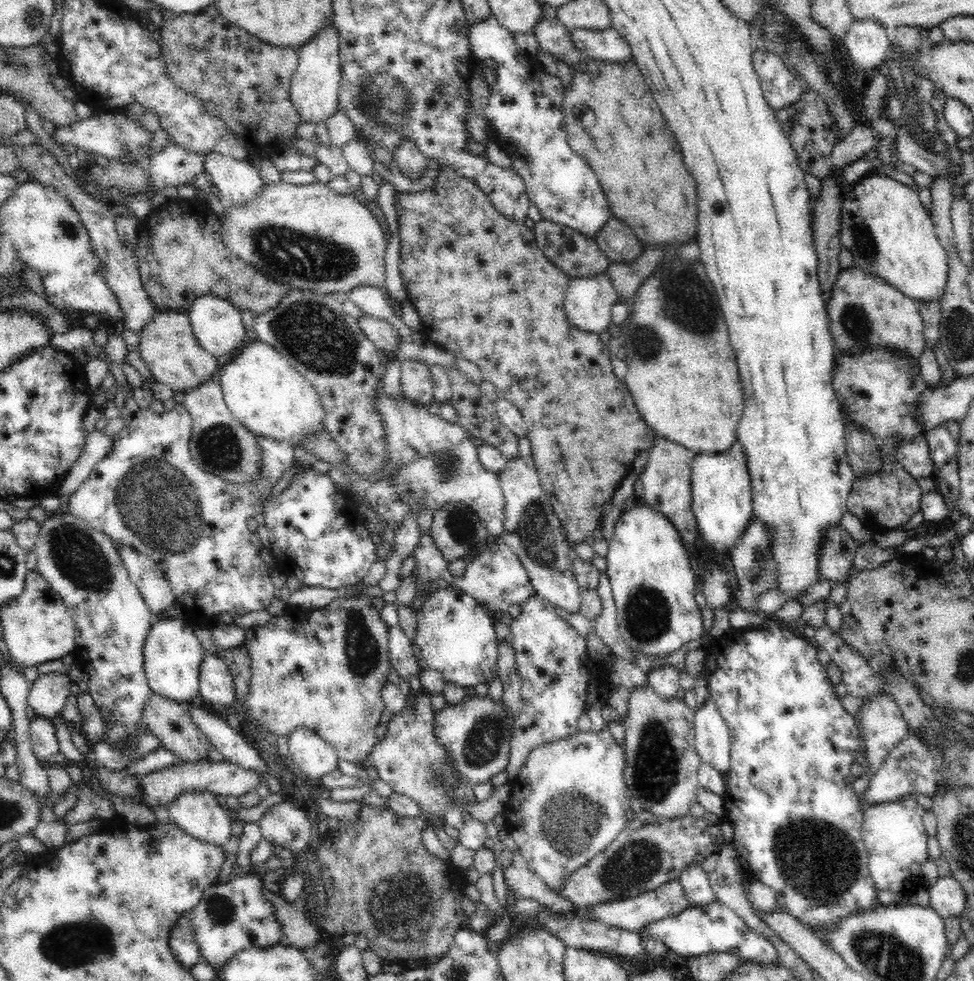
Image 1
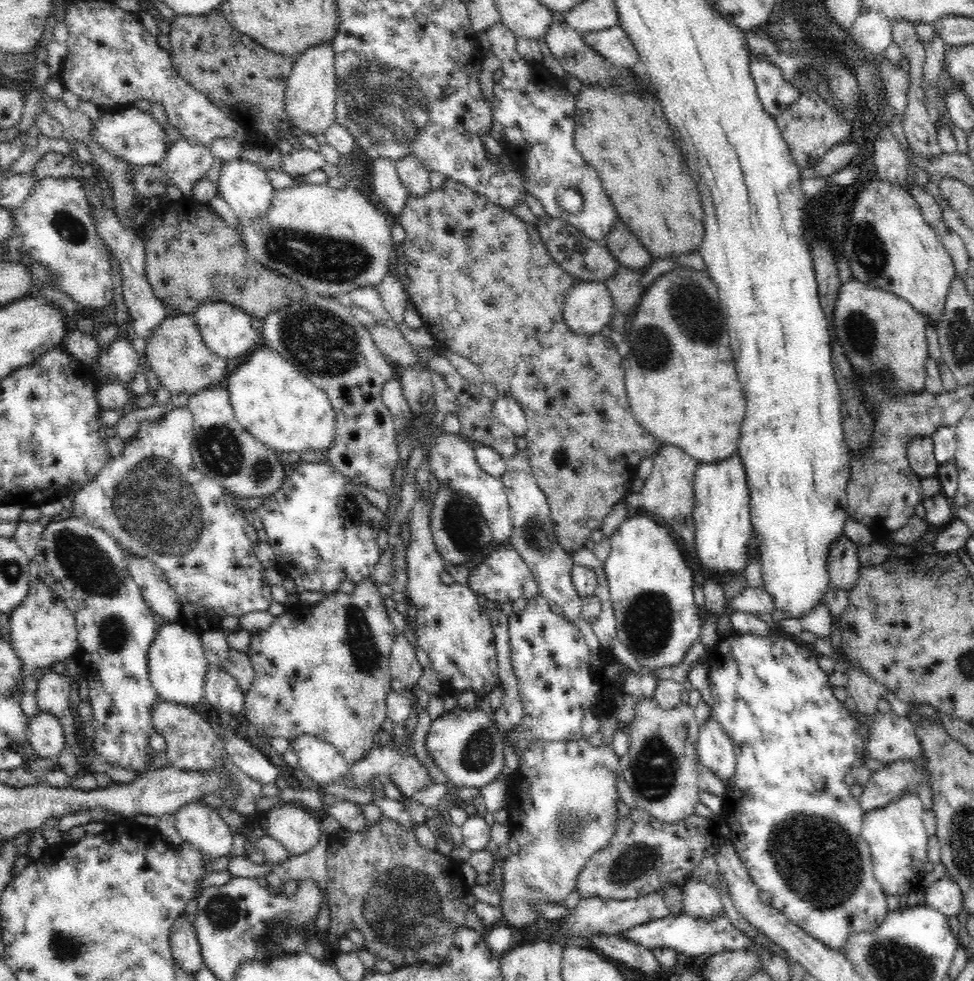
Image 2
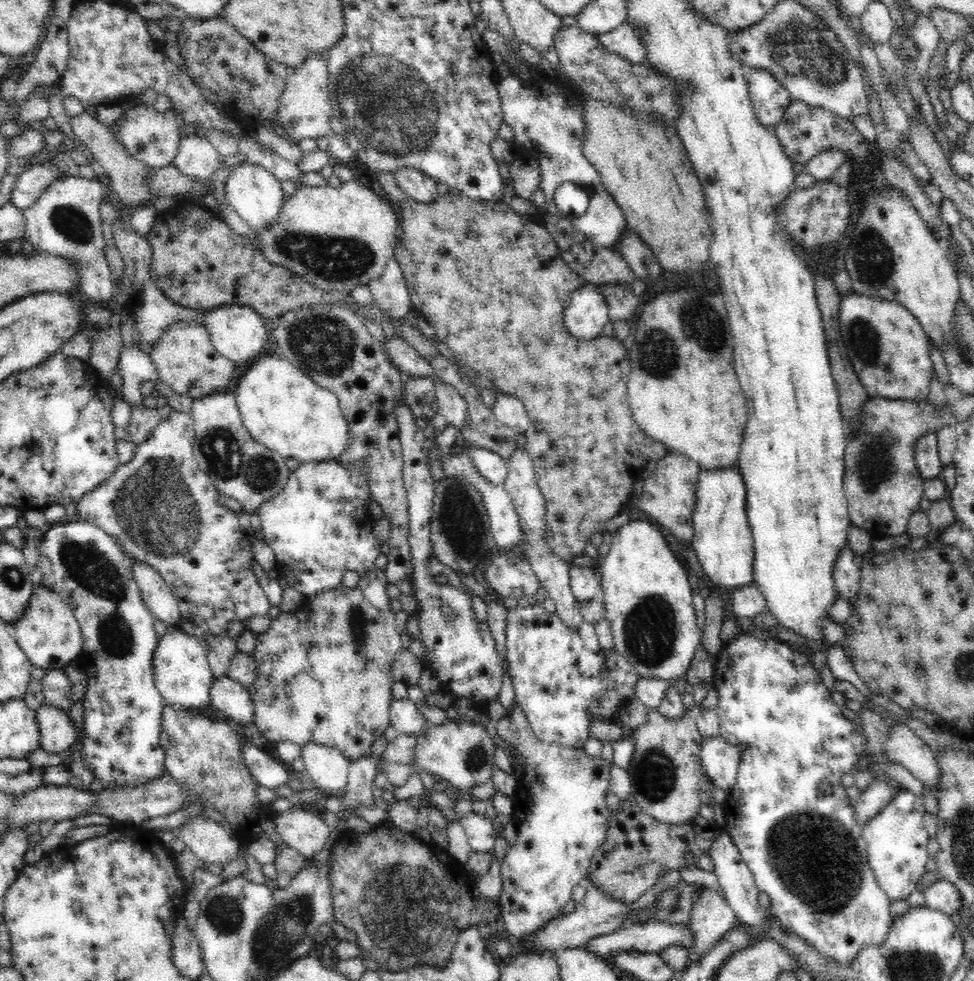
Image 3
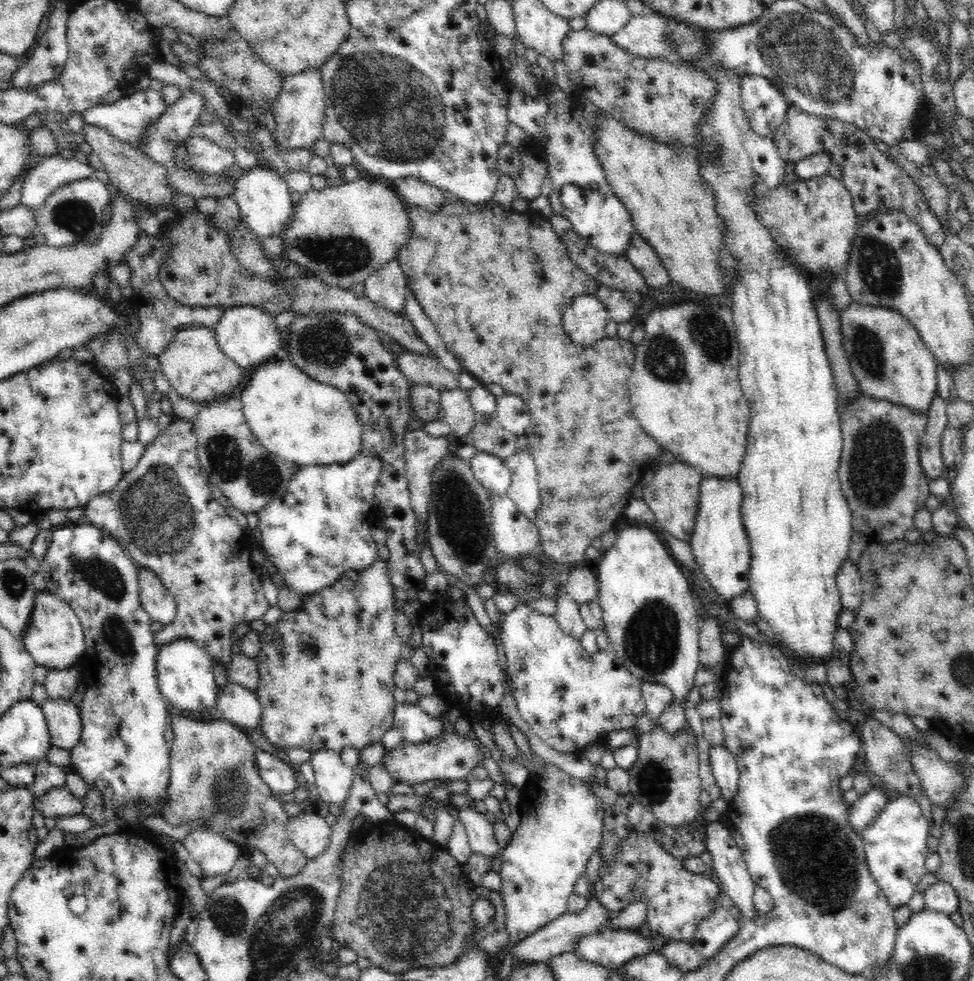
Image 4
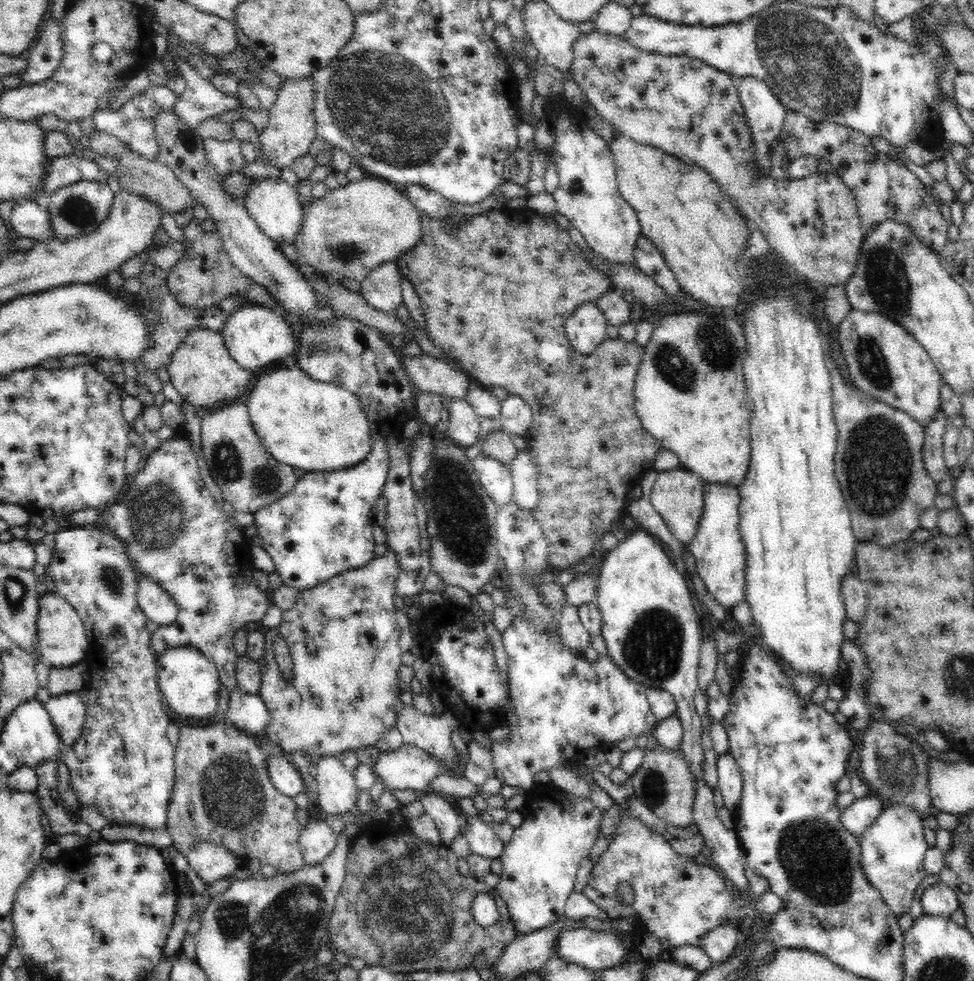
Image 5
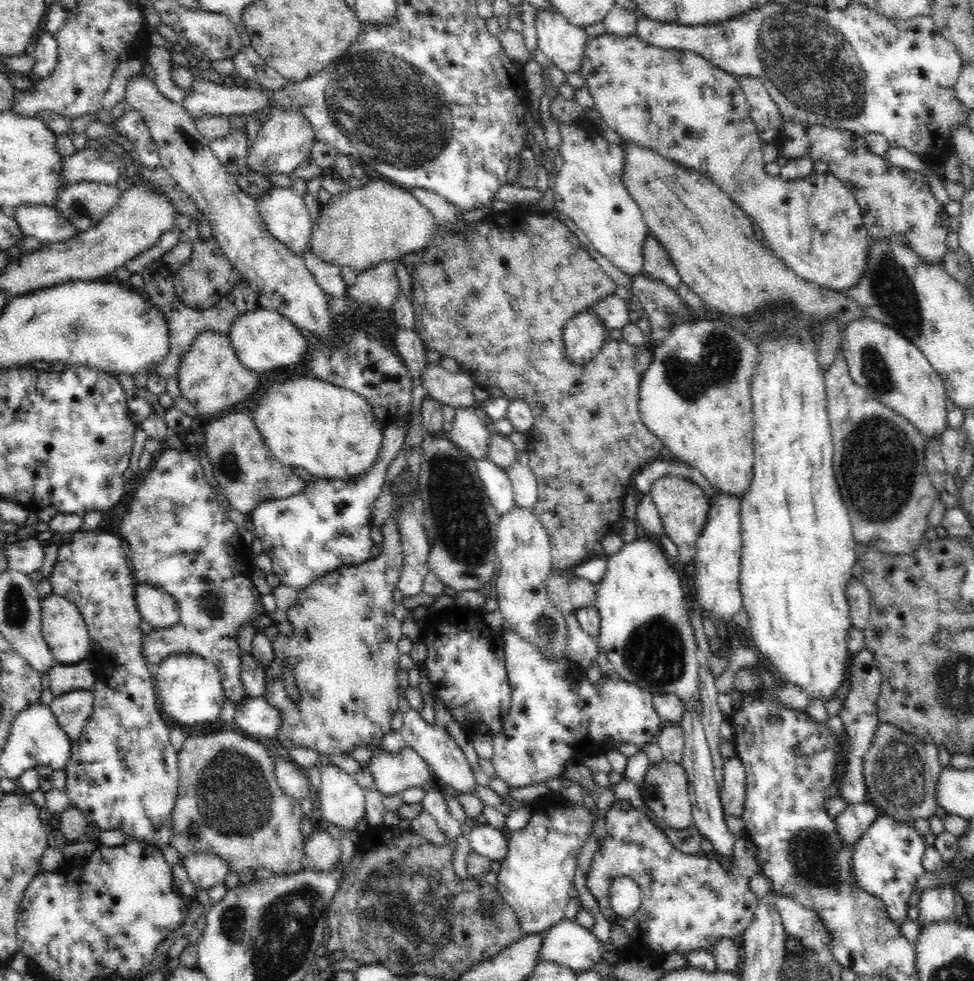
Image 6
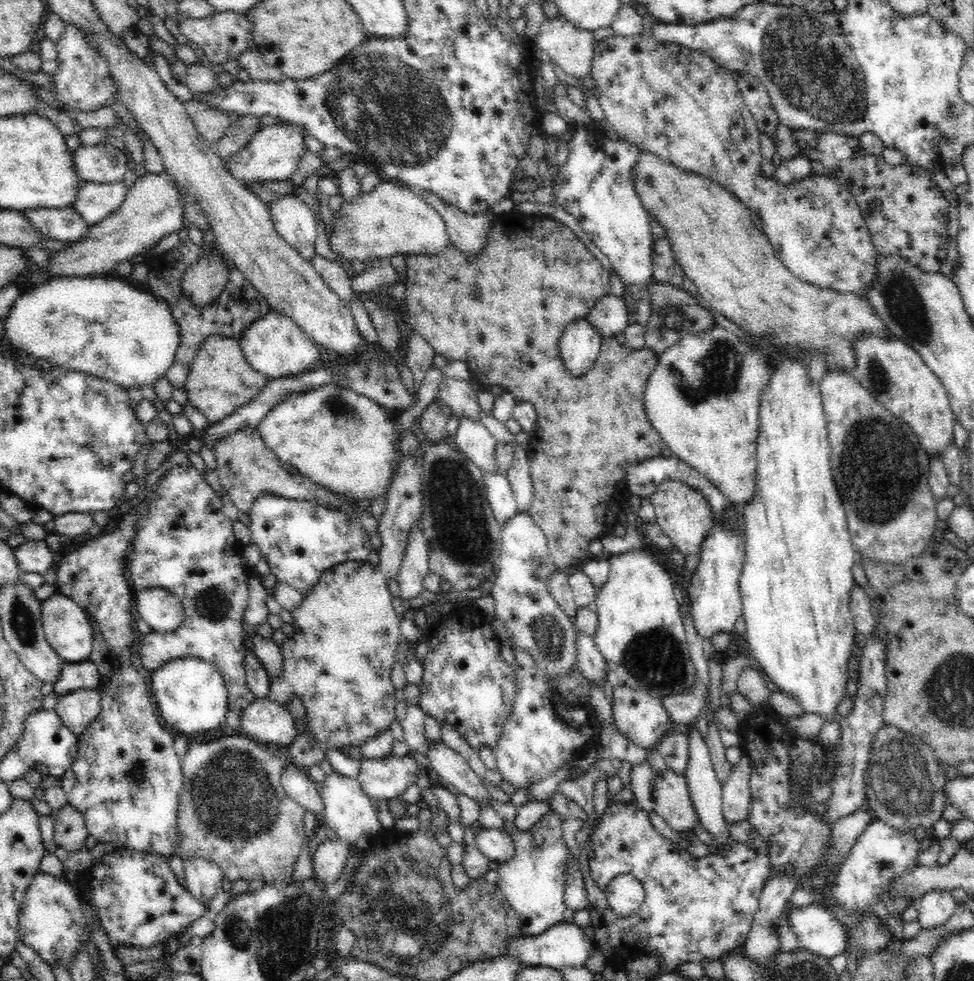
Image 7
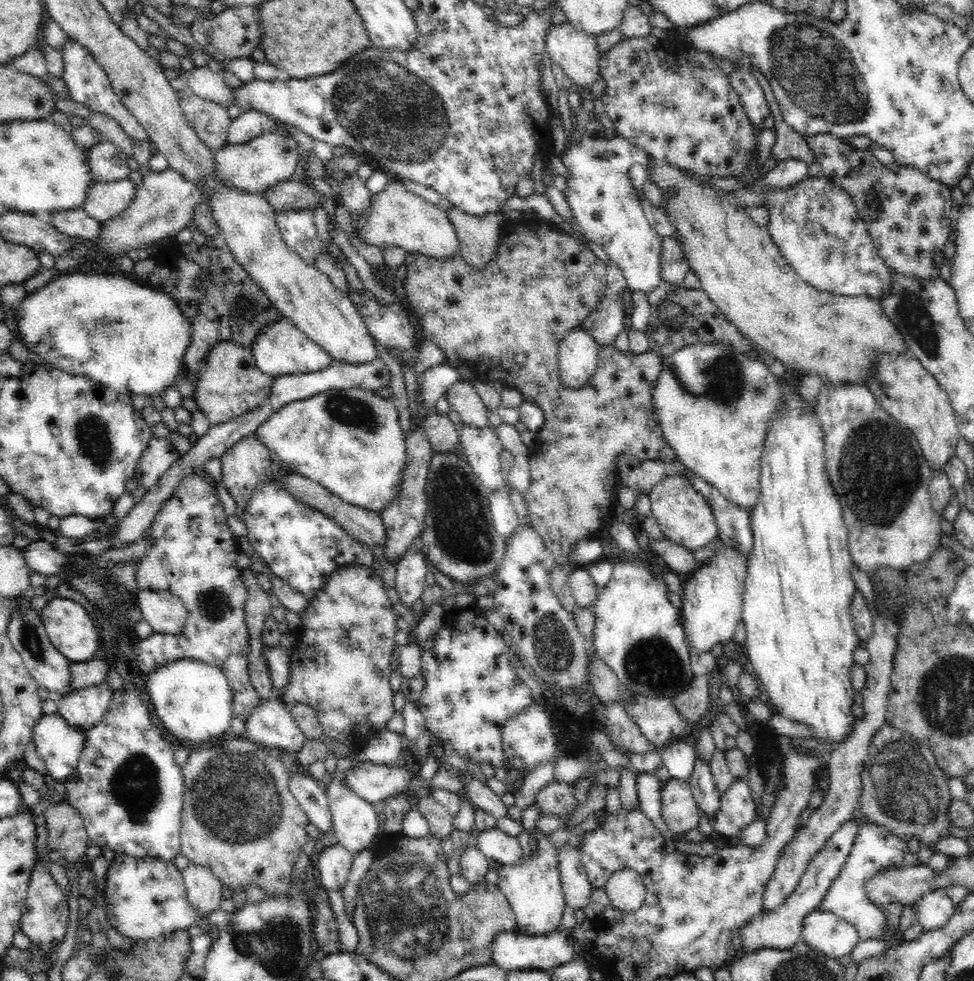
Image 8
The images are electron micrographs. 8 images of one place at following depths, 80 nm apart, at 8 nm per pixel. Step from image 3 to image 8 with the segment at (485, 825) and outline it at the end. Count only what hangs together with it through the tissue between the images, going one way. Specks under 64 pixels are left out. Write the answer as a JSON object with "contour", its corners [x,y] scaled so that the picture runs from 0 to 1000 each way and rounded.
{"contour":[[[507,843],[493,848],[490,863],[503,878],[511,881],[528,881],[535,878],[536,865],[531,853]]]}

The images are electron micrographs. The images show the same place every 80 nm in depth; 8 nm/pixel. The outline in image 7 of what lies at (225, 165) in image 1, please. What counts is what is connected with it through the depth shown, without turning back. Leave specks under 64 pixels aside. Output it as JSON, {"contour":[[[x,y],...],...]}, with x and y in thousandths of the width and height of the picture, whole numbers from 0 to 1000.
{"contour":[[[296,197],[274,209],[285,240],[314,265],[324,259],[324,226],[320,214],[304,199]]]}

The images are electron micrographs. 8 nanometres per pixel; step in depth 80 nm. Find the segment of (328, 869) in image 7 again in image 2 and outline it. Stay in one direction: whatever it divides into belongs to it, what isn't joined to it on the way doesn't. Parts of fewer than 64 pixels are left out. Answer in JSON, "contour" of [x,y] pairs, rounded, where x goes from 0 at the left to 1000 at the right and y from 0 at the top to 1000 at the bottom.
{"contour":[[[292,819],[292,821],[278,824],[274,827],[273,834],[270,838],[270,847],[273,852],[279,852],[281,856],[287,858],[296,870],[309,872],[317,870],[333,848],[330,836],[330,832],[324,832],[313,823],[309,824],[303,820]]]}

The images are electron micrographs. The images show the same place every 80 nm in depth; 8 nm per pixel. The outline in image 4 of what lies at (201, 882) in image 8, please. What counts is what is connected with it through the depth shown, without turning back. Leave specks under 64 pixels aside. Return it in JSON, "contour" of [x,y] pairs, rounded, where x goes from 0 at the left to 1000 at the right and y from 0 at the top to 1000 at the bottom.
{"contour":[[[218,846],[197,847],[187,859],[211,894],[232,892],[247,872],[236,855],[228,854]]]}

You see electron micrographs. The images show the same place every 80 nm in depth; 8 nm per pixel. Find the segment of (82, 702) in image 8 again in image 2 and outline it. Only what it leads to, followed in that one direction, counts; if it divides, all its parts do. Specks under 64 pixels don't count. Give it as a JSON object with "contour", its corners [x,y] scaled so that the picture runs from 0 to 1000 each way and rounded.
{"contour":[[[41,726],[31,732],[30,742],[30,756],[40,773],[61,770],[70,755],[65,738],[57,729]]]}

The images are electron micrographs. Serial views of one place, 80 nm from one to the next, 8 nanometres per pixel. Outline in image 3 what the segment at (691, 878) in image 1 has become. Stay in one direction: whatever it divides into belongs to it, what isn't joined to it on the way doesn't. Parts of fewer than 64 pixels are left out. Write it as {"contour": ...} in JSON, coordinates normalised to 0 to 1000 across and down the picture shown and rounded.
{"contour":[[[721,906],[711,917],[711,928],[708,944],[714,964],[710,968],[721,976],[754,946],[756,934],[744,914],[733,906]]]}

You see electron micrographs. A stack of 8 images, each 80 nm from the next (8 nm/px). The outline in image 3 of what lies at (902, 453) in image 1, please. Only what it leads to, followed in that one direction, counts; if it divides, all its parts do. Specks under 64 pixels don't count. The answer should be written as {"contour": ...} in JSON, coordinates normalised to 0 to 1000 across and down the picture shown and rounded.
{"contour":[[[963,436],[961,439],[950,441],[938,455],[938,472],[947,488],[966,486],[969,475],[963,464]]]}

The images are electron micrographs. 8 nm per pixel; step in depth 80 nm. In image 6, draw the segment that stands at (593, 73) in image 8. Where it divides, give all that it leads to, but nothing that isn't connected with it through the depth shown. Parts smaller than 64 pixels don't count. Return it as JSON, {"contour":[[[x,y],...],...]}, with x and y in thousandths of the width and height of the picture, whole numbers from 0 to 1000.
{"contour":[[[568,6],[550,9],[549,13],[551,49],[577,73],[595,73],[605,35],[585,24]]]}

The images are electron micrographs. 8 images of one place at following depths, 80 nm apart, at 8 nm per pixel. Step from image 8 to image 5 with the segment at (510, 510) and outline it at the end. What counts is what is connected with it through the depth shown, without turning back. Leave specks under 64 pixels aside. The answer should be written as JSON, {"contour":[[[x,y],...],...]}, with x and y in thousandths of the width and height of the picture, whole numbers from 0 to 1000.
{"contour":[[[497,463],[485,469],[485,474],[493,494],[511,519],[527,511],[527,489],[520,474]]]}

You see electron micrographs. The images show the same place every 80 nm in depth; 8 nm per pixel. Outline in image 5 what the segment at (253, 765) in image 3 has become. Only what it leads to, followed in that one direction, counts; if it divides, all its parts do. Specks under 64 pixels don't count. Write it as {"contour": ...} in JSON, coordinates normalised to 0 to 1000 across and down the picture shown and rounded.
{"contour":[[[276,770],[272,775],[274,775],[272,780],[276,786],[278,798],[285,804],[285,807],[302,812],[316,804],[314,792],[300,781],[296,770]]]}

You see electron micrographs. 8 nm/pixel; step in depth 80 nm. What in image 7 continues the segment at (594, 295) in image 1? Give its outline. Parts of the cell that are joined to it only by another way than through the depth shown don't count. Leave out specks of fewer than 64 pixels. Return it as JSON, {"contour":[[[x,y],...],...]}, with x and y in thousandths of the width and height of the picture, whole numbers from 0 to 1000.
{"contour":[[[597,324],[585,329],[574,349],[578,376],[589,384],[602,381],[616,361],[616,351],[618,341],[606,331],[604,325]]]}

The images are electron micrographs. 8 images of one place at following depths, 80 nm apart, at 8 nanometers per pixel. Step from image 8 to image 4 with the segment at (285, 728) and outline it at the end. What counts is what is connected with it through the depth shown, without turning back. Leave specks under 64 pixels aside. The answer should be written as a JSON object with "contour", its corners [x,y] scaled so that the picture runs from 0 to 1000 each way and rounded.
{"contour":[[[232,696],[223,705],[223,724],[230,735],[240,737],[249,744],[265,742],[269,734],[268,718],[262,704],[242,696]]]}

